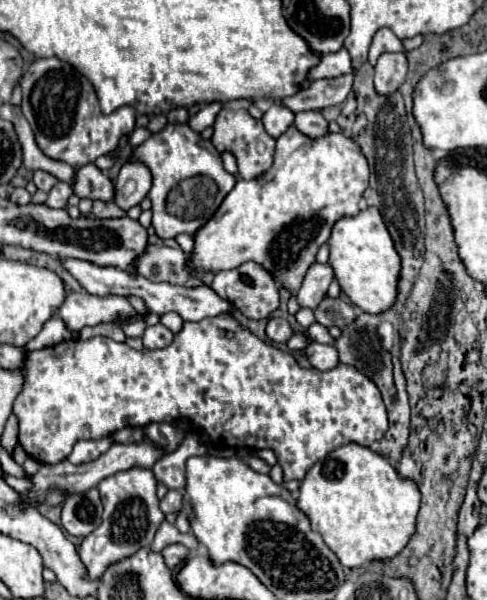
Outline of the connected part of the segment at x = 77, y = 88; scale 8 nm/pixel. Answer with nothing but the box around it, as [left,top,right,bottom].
[21,57,135,167]

